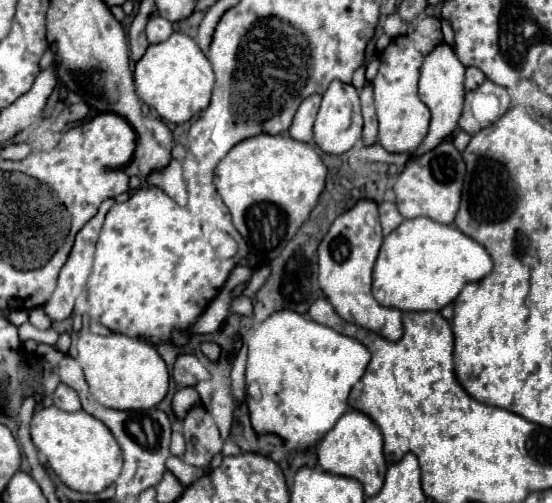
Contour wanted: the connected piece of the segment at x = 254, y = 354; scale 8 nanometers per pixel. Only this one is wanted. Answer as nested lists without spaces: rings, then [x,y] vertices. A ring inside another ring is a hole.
[[[278,310],[260,322],[250,336],[246,338],[248,346],[248,368],[246,368],[246,384],[258,382],[262,397],[259,400],[246,398],[250,410],[250,422],[256,434],[276,434],[284,440],[288,452],[300,452],[313,447],[324,438],[328,430],[338,422],[338,418],[348,410],[348,394],[350,388],[362,378],[370,352],[358,340],[338,334],[336,330],[312,322],[310,318],[294,312],[294,310]]]

